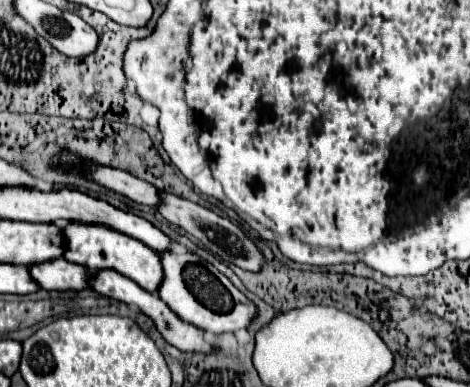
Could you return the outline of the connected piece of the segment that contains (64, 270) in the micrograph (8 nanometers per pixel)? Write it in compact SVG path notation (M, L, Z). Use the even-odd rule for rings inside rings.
M56 258L40 264L28 266L28 272L32 280L38 284L38 288L48 292L80 292L90 288L92 272L86 266L72 264L66 258Z

